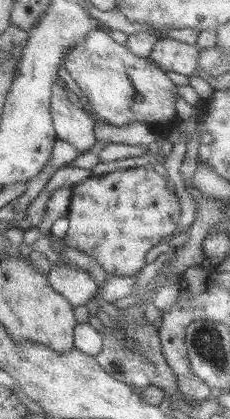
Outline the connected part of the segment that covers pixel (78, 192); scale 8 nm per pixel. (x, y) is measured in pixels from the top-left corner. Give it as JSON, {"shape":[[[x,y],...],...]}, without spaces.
{"shape":[[[152,164],[107,175],[92,174],[72,188],[69,229],[63,240],[96,259],[108,275],[133,276],[145,266],[148,250],[174,232],[180,210],[167,176]]]}

